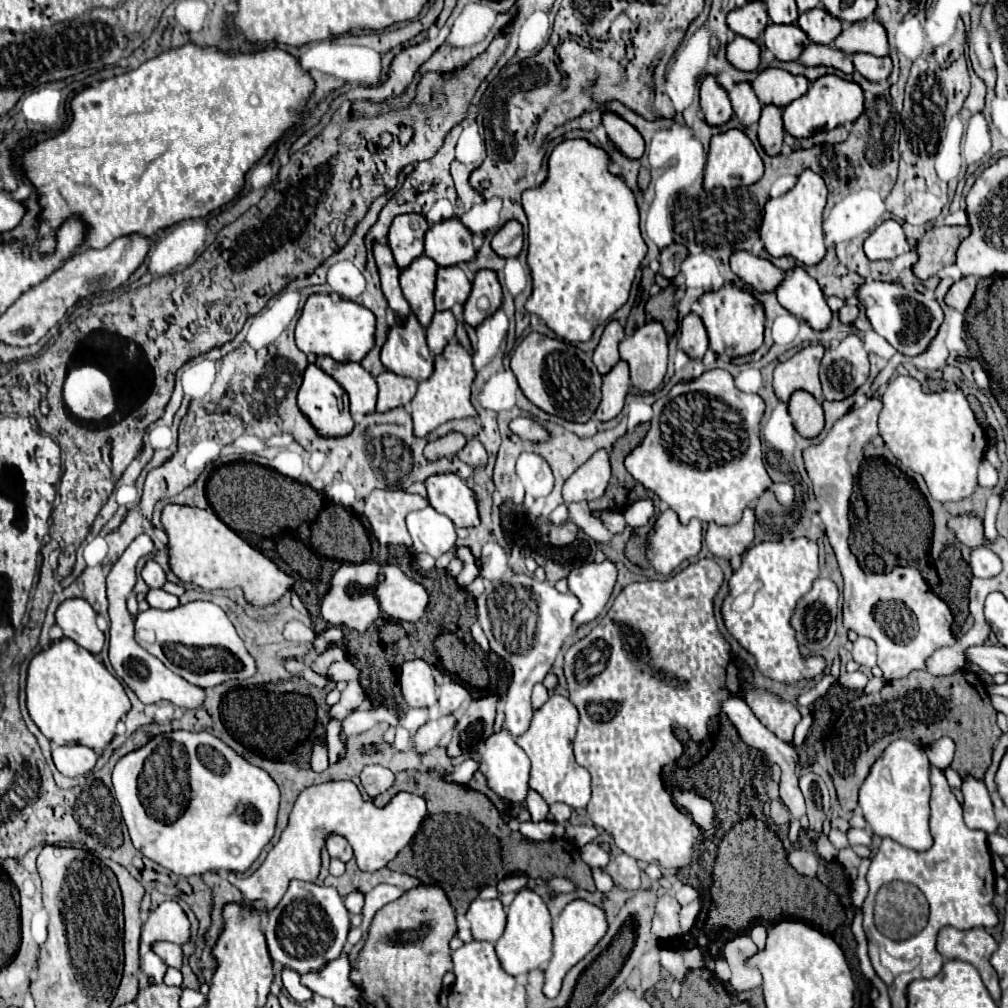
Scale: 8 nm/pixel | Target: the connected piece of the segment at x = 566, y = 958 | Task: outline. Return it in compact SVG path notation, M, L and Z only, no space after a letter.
M582 898L574 900L572 904L568 904L562 914L556 918L556 922L552 924L552 934L554 934L554 956L552 960L548 962L546 970L544 970L544 988L542 988L542 994L546 998L556 998L556 994L560 992L560 986L562 986L562 980L564 976L568 974L568 970L578 964L598 942L600 938L604 938L606 934L606 916L604 912L592 904L592 902L586 902Z

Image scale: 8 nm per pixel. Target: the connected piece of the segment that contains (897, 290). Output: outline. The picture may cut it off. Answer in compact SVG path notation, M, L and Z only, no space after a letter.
M870 280L858 290L858 298L862 308L866 310L868 320L872 322L872 328L882 338L886 338L900 354L906 354L906 356L924 354L930 342L936 338L938 328L944 320L944 312L934 298L920 292L910 292L900 284Z

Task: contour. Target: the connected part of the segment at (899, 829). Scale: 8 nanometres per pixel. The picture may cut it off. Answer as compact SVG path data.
M892 742L882 756L874 762L870 776L860 788L860 808L872 832L880 838L892 838L898 844L924 852L932 846L932 836L928 830L930 818L930 760L924 748L908 742Z

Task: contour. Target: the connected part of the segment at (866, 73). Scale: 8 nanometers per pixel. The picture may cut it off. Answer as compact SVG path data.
M854 54L852 62L854 62L856 72L860 72L870 82L882 82L892 72L892 60L888 56L876 58L870 54Z

